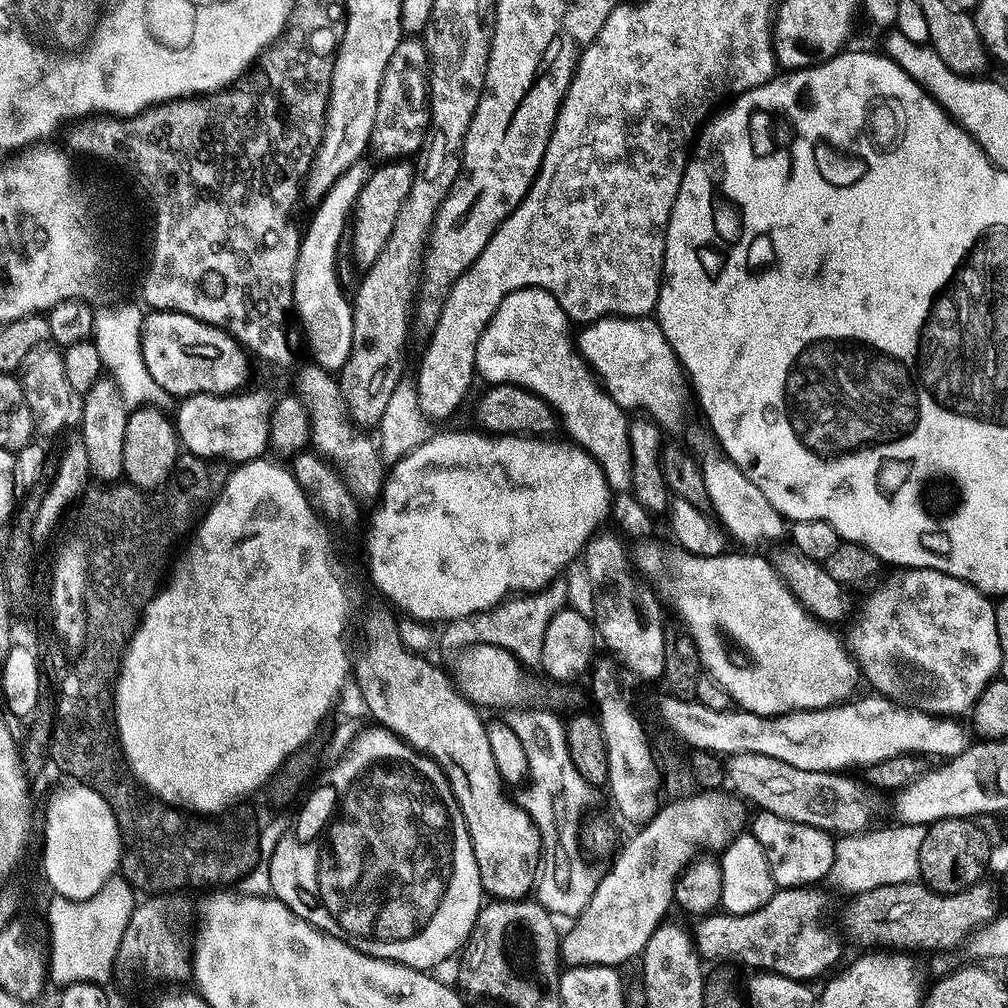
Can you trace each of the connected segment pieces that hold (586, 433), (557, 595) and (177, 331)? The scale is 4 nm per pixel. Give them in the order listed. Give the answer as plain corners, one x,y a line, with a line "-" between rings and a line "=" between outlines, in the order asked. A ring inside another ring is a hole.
527,288
510,294
502,302
502,306
498,306
494,318
488,323
488,329
478,342
477,373
483,379
485,376
489,385
513,384
538,394
538,398
545,400
554,409
563,427
564,424
568,427
569,434
573,436
569,437
598,462
613,493
631,493
634,462
630,454
629,413
620,408
618,402
614,402
614,398
604,391
604,385
600,383
596,373
582,359
574,332
572,336
572,328
574,329
573,321
568,319
560,303
549,292
543,292
540,288
=
564,578
555,580
541,592
521,594
505,600
490,612
480,612
476,616
467,616
465,620
447,623
441,631
439,647
454,656
468,648
485,644
511,652
525,666
531,666
535,660
536,663
543,661
546,630
550,630
550,622
554,622
557,614
569,607
566,581
=
151,311
145,317
142,342
146,368
173,398
235,395
247,385
250,358
245,349
228,332
189,315

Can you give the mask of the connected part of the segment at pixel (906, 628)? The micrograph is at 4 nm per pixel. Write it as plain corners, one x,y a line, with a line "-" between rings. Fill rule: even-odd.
917,568
901,571
888,588
881,590
880,596
872,596
865,602
864,617
849,630
848,636
846,632
846,643
855,660
858,654
872,658
872,650
902,650
902,642
912,652
906,656
936,670
948,692
982,692
1001,675
1002,642
998,638
996,604
972,584
950,574

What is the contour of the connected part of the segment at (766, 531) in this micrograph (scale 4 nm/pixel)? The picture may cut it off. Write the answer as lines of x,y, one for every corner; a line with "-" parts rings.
727,456
703,457
702,467
706,478
706,490
710,490
712,512
724,530
740,544
756,544
759,540
780,540
786,536
786,521
770,506
766,494
746,478
744,471

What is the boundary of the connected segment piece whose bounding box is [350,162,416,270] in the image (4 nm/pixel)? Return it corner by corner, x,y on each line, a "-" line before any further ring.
388,162
371,173
354,213
356,241
352,244
350,256
357,269
370,269
378,258
382,258
382,250
386,250
394,226
398,226
398,214
402,214
402,206
406,206
406,198
410,198
410,186
414,186
415,177
415,167
408,162

